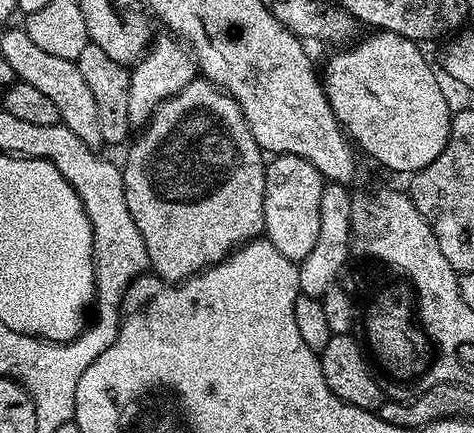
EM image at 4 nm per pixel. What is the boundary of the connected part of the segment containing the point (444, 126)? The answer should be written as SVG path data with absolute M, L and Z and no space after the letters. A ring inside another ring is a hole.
M376 30L356 47L333 56L331 64L321 71L323 92L327 94L340 127L347 132L362 154L364 151L369 158L376 159L381 166L388 167L391 171L414 173L425 169L429 161L435 161L441 155L441 149L445 149L449 141L453 112L445 101L445 87L443 83L439 84L440 76L436 68L427 64L419 47L422 46L416 40Z

